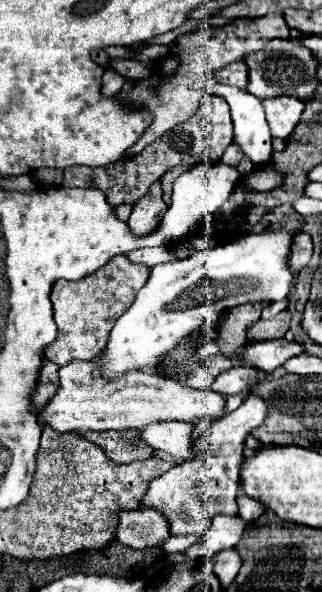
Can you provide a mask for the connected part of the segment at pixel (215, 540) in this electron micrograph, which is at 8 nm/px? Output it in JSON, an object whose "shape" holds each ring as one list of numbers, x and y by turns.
{"shape":[[215,516,205,540,191,546,185,552,185,558,187,560,211,558,217,552,235,546,241,540,245,528,247,528,247,522,241,516]]}

